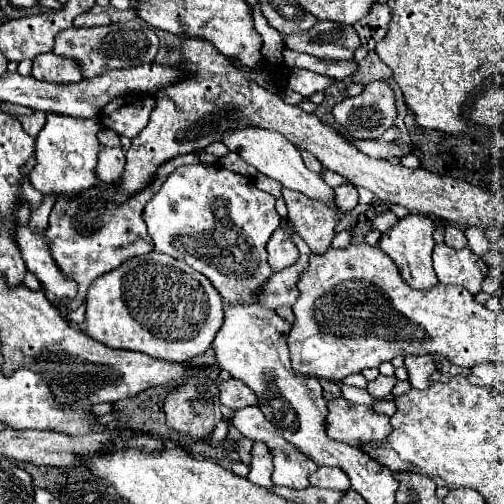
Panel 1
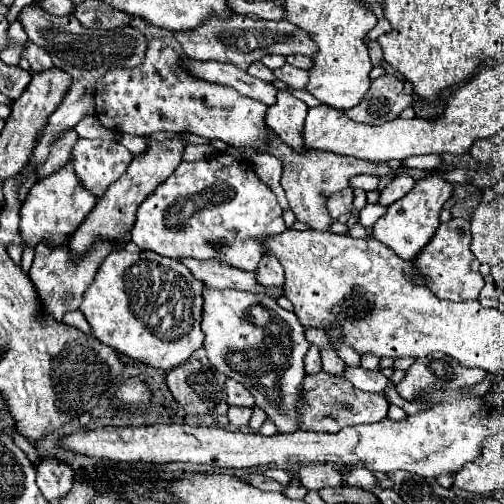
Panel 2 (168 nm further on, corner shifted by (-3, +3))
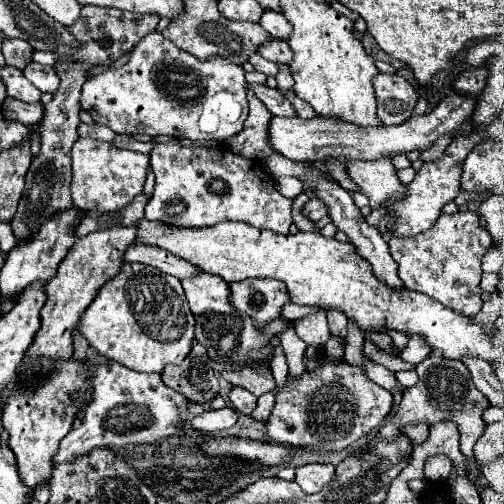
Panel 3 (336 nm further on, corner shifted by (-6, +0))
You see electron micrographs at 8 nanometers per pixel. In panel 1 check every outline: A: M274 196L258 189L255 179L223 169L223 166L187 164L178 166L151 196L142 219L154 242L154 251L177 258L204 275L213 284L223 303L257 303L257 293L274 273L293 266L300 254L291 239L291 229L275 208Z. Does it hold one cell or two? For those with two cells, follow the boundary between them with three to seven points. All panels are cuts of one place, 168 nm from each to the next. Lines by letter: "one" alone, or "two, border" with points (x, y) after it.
A: two, border (284, 223), (268, 239), (265, 246), (267, 253), (266, 261), (275, 272)

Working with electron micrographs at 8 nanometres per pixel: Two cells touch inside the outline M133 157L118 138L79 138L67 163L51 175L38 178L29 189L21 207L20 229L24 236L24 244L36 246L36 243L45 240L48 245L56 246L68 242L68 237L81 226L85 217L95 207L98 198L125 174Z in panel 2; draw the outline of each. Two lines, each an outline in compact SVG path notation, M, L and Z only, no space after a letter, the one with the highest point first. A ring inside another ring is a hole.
M79 138L71 152L77 177L85 185L86 190L98 198L102 197L105 190L117 182L121 175L125 174L130 163L132 163L133 157L129 149L123 146L118 138L94 140Z
M73 158L67 160L63 167L51 175L38 178L26 197L21 207L20 229L24 236L24 244L29 246L36 246L36 243L44 240L50 246L68 242L68 237L81 226L98 200L98 197L86 190L77 177Z

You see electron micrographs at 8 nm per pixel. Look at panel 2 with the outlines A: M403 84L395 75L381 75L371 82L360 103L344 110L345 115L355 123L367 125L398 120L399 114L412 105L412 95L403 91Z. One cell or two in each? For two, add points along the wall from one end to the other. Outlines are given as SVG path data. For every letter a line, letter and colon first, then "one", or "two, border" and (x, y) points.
A: one

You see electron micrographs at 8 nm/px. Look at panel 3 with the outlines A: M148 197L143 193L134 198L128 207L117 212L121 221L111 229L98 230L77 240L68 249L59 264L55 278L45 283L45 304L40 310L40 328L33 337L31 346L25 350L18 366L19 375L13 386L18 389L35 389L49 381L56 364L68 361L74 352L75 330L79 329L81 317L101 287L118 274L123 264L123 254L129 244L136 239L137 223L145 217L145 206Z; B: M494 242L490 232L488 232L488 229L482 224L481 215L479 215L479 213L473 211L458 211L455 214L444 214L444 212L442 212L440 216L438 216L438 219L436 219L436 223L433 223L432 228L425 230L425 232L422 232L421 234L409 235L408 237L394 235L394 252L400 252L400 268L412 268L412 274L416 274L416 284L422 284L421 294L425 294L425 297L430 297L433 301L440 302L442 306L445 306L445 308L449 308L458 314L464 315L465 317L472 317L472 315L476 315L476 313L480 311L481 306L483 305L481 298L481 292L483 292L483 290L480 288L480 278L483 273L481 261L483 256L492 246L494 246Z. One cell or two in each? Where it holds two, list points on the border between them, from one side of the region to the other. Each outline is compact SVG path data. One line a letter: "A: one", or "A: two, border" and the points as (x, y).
A: one
B: one

